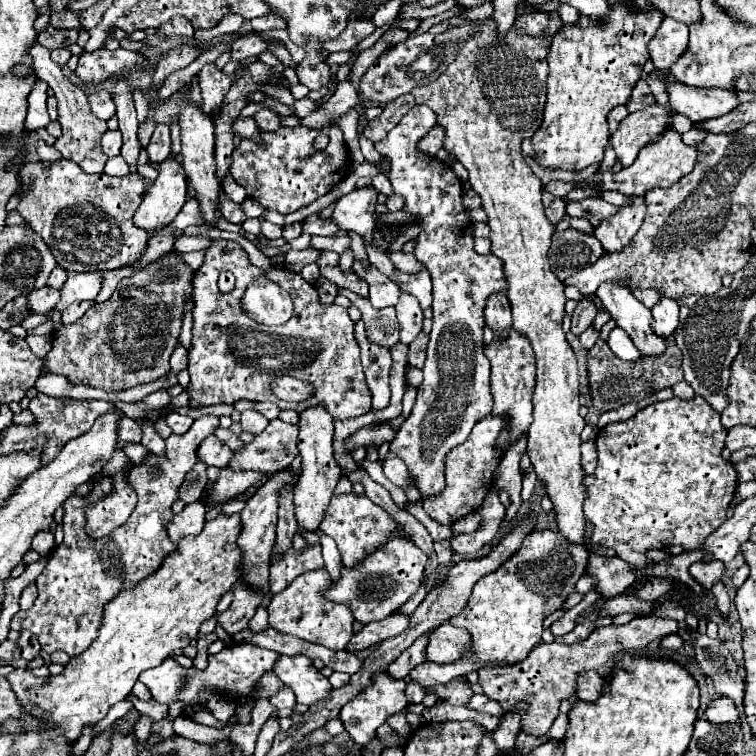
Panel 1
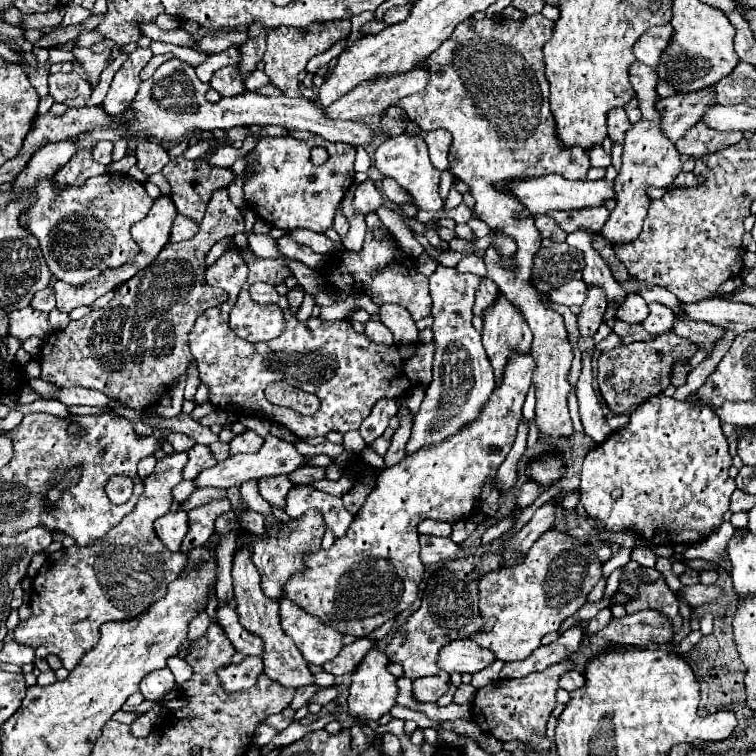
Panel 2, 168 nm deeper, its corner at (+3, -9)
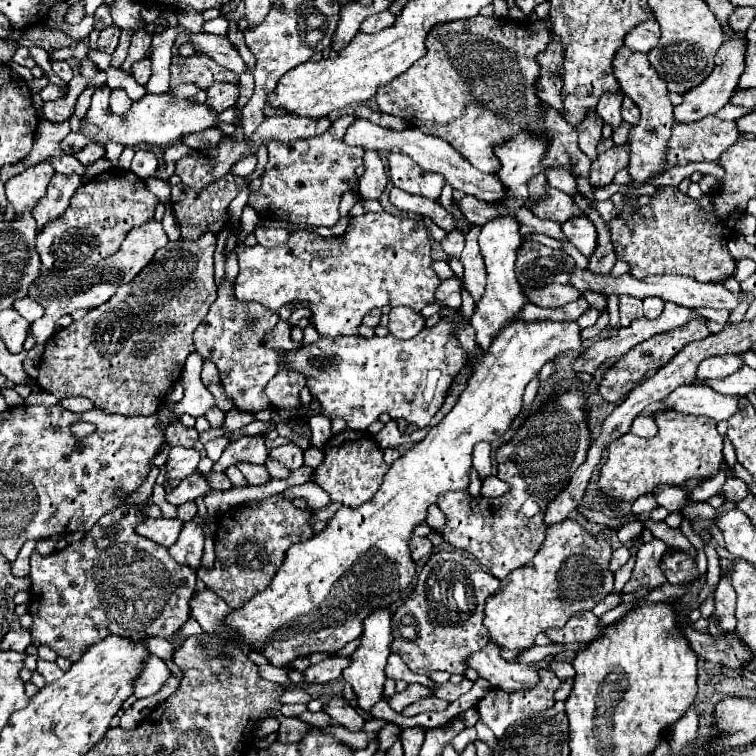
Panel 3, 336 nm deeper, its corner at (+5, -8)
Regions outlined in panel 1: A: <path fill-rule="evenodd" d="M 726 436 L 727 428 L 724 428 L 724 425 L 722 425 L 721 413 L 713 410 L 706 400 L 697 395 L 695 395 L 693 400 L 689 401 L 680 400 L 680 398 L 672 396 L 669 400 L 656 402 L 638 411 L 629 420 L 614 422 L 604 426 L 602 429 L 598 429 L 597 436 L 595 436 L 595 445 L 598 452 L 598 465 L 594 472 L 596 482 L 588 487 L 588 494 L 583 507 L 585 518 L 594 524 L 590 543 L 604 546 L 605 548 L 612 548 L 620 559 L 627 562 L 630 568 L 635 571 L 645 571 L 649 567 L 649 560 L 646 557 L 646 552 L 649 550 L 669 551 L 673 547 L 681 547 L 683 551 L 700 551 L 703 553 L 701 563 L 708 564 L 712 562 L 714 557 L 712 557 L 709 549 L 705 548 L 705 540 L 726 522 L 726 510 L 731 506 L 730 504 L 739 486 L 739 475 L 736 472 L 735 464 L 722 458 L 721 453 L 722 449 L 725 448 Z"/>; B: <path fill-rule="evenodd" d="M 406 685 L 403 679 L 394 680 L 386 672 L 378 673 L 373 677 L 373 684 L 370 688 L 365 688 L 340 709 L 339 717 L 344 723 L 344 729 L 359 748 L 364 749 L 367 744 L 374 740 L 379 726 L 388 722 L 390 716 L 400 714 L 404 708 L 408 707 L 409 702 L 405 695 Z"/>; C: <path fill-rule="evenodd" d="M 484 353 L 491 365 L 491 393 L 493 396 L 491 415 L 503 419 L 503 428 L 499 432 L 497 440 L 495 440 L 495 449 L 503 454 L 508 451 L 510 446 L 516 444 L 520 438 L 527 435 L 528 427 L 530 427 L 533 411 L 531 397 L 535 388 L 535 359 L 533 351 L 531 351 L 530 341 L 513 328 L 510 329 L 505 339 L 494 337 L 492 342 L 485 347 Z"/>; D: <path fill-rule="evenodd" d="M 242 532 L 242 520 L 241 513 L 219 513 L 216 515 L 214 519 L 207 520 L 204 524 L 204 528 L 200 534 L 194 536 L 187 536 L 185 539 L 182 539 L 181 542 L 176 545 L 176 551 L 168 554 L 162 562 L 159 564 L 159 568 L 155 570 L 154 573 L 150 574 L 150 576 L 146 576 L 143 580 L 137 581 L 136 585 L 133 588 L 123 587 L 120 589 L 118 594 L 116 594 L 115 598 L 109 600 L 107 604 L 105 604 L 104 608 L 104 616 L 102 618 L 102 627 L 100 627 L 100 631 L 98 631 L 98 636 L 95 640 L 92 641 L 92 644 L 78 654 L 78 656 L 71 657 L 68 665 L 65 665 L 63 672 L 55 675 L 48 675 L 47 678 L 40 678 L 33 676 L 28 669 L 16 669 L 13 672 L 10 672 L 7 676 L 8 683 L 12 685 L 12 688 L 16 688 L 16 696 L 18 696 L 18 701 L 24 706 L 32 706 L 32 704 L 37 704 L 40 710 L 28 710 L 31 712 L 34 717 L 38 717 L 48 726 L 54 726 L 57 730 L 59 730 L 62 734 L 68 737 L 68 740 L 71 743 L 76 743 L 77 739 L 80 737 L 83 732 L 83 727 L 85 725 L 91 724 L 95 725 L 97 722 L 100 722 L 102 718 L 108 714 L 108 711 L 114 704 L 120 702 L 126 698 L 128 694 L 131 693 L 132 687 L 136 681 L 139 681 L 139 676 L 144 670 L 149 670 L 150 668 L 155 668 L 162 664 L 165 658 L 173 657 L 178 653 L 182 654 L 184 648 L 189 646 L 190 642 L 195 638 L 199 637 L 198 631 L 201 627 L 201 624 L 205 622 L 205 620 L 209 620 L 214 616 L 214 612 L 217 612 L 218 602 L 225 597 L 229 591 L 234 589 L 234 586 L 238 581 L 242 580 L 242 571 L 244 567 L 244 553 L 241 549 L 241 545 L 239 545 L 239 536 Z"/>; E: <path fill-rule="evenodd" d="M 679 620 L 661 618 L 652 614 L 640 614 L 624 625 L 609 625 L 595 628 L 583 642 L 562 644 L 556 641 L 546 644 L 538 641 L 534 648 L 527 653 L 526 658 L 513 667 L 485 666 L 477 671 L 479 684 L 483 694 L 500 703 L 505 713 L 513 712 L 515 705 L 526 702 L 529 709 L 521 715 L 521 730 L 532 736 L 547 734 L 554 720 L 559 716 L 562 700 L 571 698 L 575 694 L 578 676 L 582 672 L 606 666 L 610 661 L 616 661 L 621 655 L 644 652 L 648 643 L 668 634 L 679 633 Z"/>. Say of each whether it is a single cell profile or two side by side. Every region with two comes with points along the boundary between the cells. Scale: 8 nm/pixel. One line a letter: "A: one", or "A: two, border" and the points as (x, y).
A: one
B: one
C: one
D: one
E: one

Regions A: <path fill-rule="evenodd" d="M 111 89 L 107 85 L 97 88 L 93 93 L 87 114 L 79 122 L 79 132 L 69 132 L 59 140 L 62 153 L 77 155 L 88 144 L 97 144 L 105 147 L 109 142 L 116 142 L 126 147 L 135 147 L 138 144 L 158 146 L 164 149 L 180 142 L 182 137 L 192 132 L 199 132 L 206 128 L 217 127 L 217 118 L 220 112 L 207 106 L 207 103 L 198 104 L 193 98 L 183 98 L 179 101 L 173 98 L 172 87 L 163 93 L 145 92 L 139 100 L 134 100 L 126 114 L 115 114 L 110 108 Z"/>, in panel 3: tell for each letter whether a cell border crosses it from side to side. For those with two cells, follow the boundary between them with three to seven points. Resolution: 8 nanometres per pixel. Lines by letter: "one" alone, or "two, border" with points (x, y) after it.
A: one

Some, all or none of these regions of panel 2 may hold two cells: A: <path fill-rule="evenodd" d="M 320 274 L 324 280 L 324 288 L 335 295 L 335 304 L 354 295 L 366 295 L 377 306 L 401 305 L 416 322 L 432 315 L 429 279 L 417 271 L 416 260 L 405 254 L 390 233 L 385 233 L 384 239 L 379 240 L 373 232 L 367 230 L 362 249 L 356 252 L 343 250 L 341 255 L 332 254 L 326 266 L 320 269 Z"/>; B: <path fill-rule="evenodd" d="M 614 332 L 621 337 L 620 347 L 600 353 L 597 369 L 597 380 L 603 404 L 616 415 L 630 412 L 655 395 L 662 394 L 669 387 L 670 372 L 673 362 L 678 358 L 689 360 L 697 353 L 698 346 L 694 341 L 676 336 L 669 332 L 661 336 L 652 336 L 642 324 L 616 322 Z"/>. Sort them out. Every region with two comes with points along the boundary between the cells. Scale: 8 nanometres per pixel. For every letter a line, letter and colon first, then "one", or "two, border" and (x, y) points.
A: one
B: two, border (656, 337), (650, 340), (635, 341), (623, 345)

